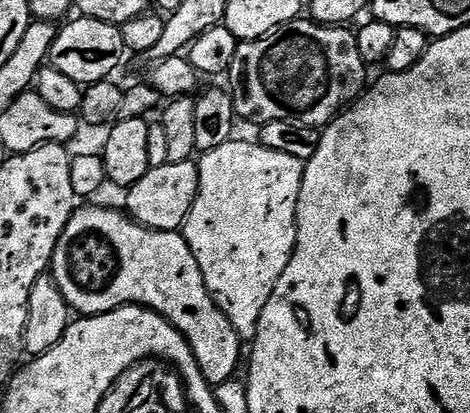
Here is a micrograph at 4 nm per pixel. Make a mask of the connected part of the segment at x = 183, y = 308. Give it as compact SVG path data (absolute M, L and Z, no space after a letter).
M92 205L89 209L80 207L66 223L66 231L62 231L52 256L50 276L58 283L68 308L73 314L85 317L97 317L123 305L142 305L145 309L152 309L186 339L209 385L215 387L233 380L237 376L236 368L242 365L240 336L234 331L230 319L226 319L214 303L198 267L198 259L190 251L183 232L164 233L160 229L147 229L121 210L120 213L116 209L103 209L100 205Z

